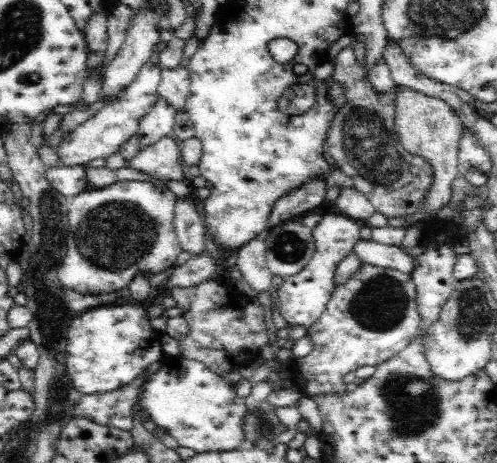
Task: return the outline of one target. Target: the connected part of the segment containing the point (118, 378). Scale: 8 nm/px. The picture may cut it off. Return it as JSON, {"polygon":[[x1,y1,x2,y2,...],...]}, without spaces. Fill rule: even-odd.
{"polygon":[[111,304,107,308,87,310,75,316,67,331,66,373,81,395,115,391,129,384,149,364,164,355,160,346,163,335,151,328,140,304]]}

